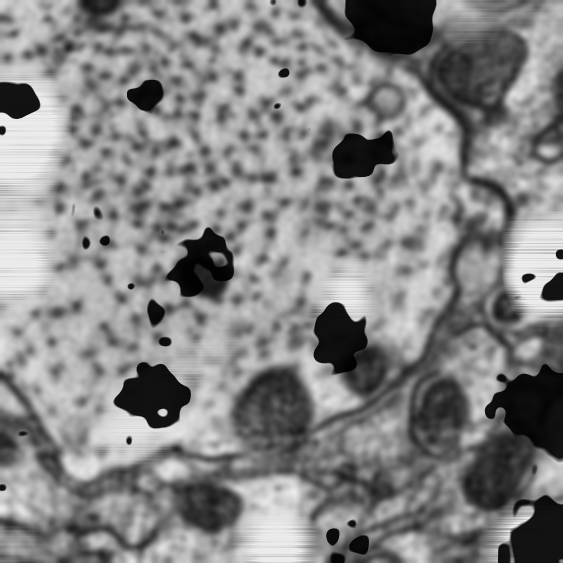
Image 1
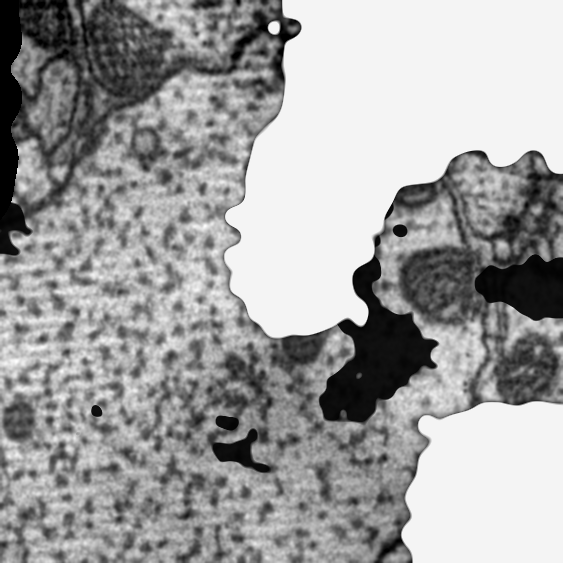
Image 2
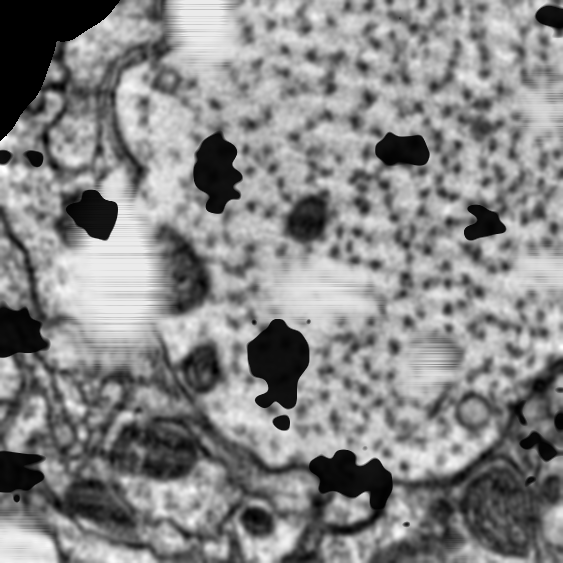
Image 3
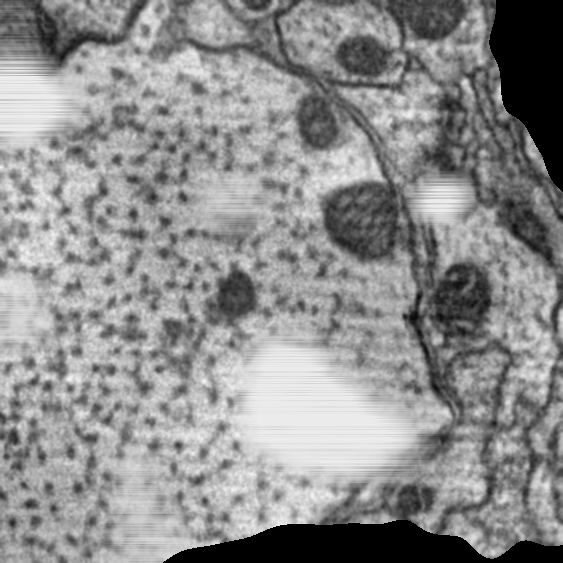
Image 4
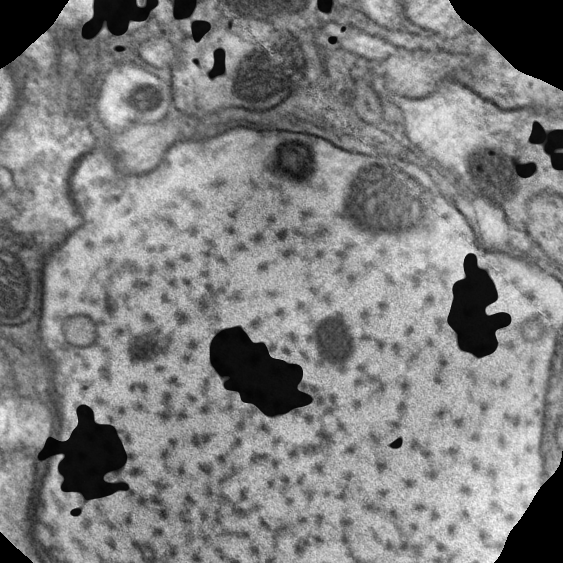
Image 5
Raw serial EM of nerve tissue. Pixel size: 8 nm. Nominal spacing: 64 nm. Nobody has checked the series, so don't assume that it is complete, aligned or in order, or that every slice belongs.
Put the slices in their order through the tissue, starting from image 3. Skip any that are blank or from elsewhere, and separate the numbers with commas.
3, 5, 1, 2, 4

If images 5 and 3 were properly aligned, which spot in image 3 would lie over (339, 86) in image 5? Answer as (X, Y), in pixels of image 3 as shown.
(119, 387)

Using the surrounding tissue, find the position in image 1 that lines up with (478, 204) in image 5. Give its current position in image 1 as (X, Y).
(202, 477)

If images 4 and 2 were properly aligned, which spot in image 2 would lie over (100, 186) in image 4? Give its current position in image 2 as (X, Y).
(181, 212)

